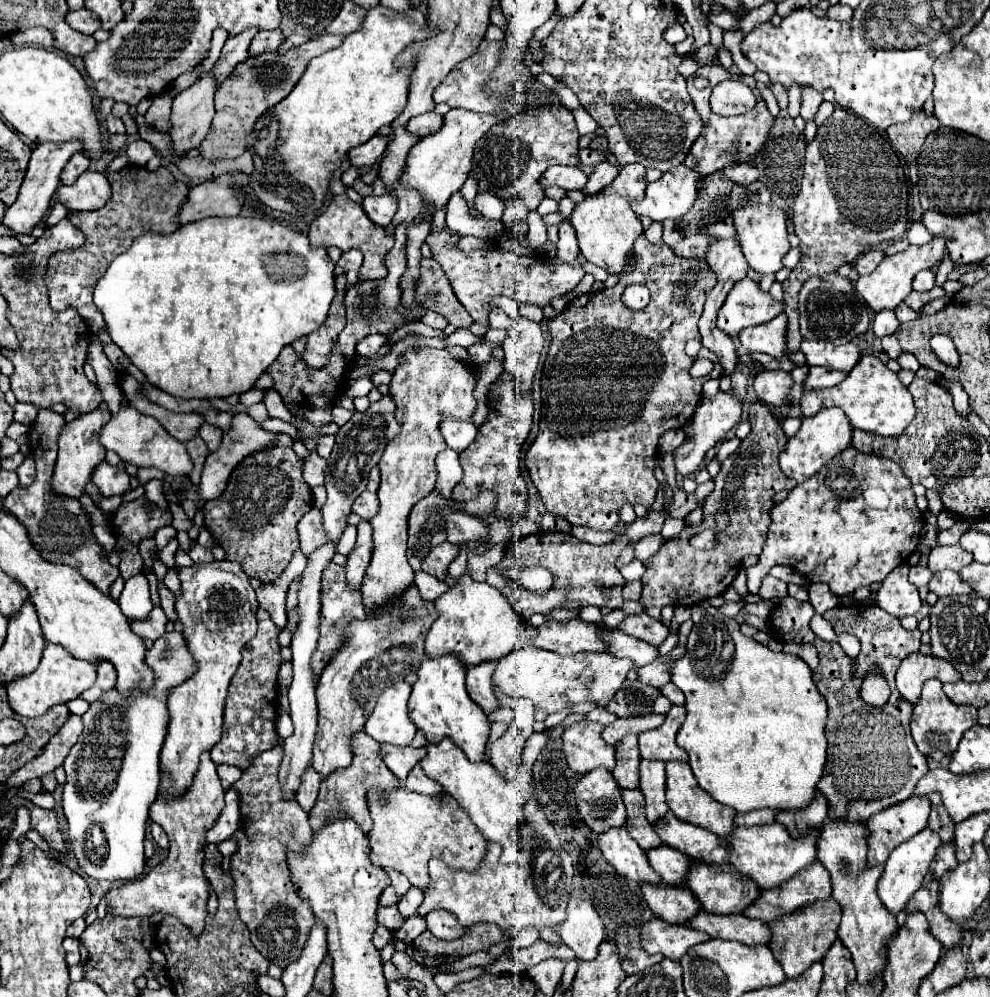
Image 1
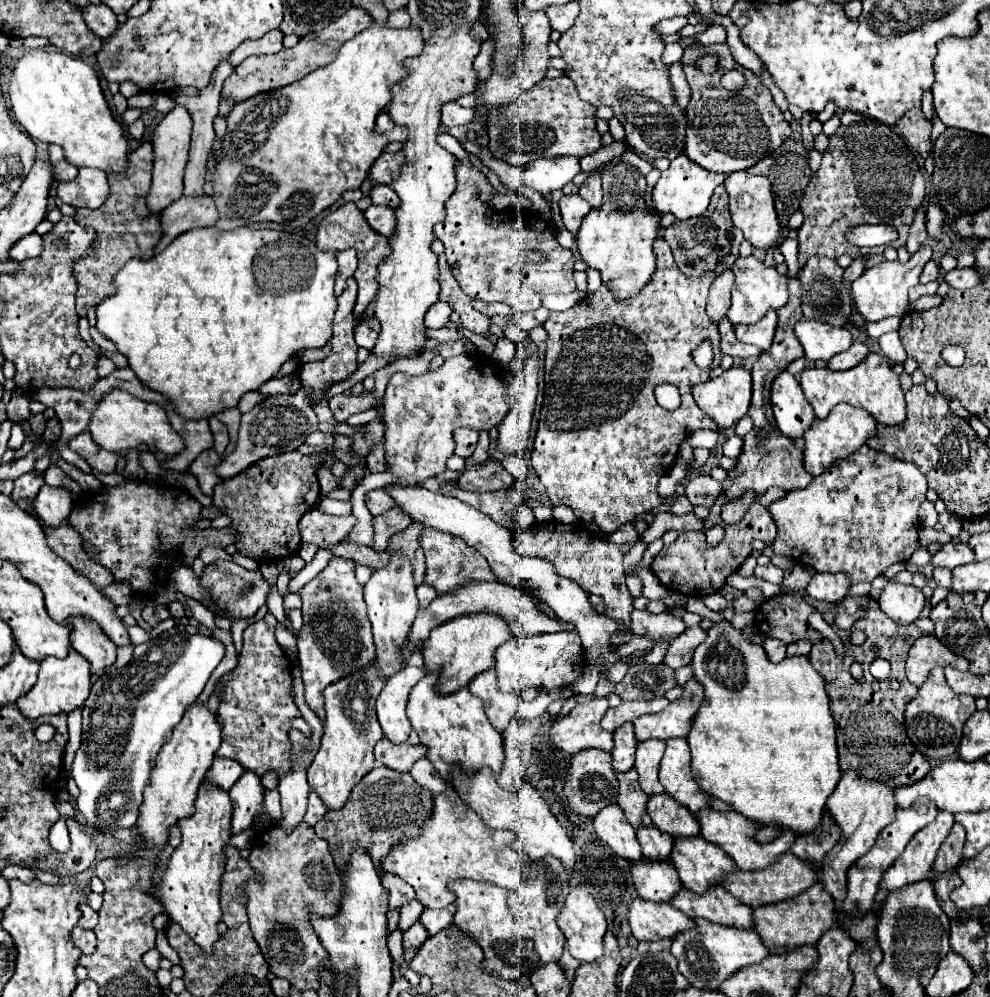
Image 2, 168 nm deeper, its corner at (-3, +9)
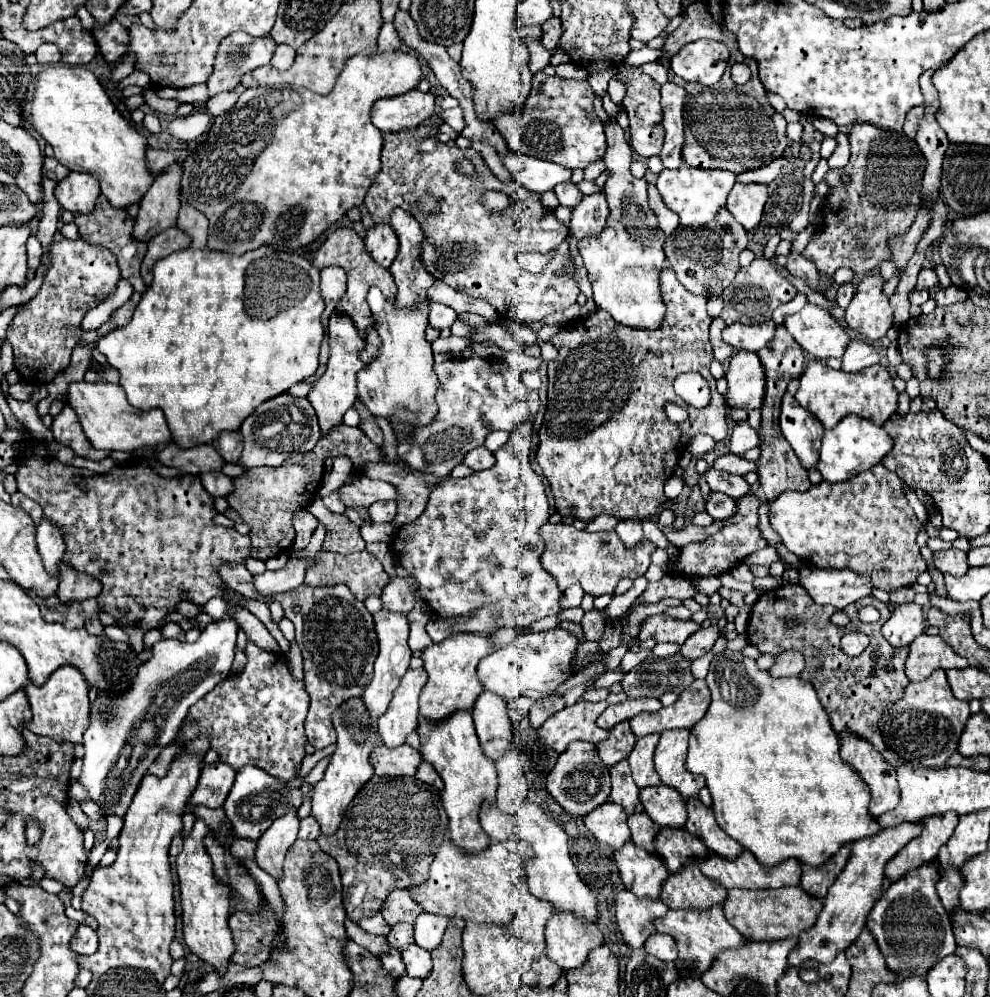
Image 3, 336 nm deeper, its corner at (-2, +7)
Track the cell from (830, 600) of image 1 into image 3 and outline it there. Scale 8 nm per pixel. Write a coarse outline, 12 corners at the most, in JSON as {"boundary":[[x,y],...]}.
{"boundary":[[799,569],[817,605],[837,609],[871,595],[849,569]]}

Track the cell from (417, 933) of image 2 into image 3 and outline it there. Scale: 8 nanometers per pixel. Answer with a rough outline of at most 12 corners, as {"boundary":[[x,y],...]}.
{"boundary":[[411,943],[401,951],[409,977],[425,979],[431,971],[427,949]]}

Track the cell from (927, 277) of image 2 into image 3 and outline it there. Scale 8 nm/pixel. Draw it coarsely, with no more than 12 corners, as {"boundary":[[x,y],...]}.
{"boundary":[[925,267],[917,277],[917,289],[933,289],[939,285],[937,273]]}

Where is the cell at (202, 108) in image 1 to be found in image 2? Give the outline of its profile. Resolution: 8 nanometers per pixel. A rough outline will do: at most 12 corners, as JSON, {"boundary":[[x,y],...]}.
{"boundary":[[176,105],[152,135],[148,209],[182,197],[192,117]]}

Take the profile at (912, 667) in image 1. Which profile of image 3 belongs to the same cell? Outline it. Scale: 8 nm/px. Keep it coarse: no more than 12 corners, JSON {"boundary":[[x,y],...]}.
{"boundary":[[919,635],[905,673],[925,681],[935,669],[965,669],[969,663],[939,635]]}

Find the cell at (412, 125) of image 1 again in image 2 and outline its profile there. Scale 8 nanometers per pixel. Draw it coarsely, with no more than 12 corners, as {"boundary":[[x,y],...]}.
{"boundary":[[444,103],[440,109],[444,127],[472,123],[476,111],[458,103]]}

